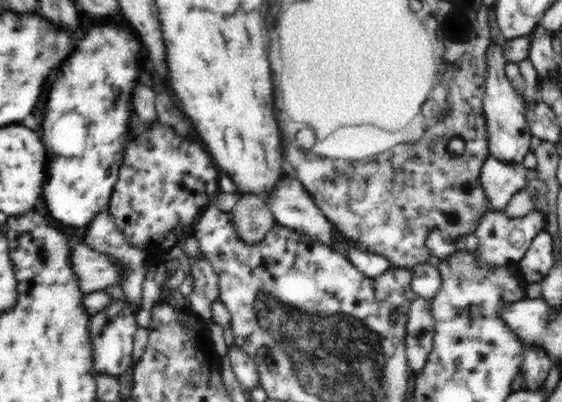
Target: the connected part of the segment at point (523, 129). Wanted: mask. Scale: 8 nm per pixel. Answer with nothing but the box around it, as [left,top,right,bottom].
[482,41,533,164]

